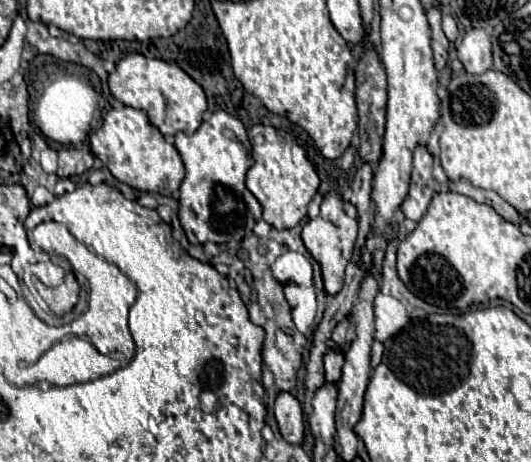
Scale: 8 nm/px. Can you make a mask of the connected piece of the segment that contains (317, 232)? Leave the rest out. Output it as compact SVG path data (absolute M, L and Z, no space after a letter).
M334 192L324 196L324 202L320 206L320 216L310 220L302 228L302 242L312 254L312 258L322 268L322 280L324 280L324 292L330 296L336 296L344 286L344 268L352 258L354 242L358 234L358 216L356 208L350 202L342 202L342 198Z

